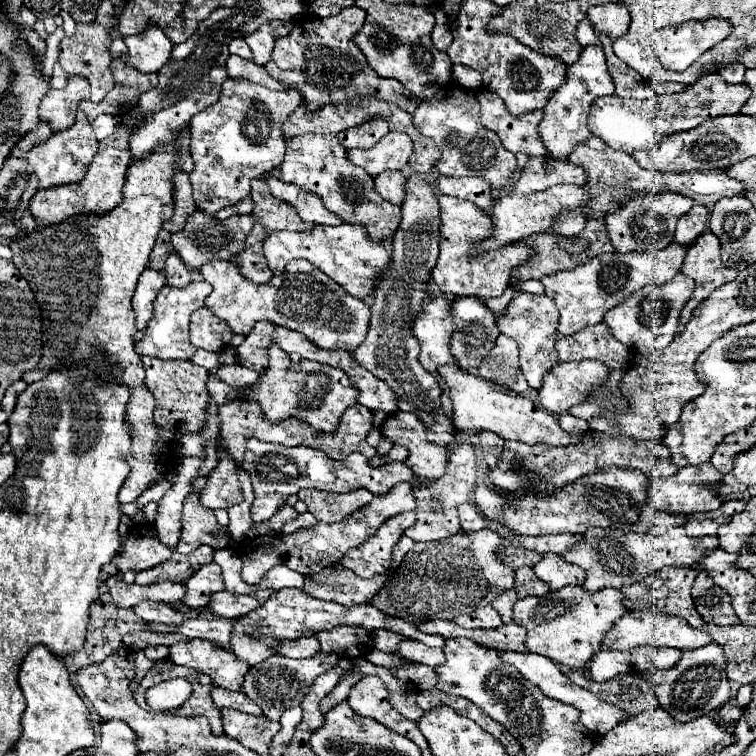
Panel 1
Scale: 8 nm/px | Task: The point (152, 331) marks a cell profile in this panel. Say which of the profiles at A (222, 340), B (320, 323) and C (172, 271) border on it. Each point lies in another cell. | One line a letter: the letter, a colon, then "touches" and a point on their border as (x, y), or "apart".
A: touches (189, 325)
B: touches (210, 292)
C: touches (178, 287)

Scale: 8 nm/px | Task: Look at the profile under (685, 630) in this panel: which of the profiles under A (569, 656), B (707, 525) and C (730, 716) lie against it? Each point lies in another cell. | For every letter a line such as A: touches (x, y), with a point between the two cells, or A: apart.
A: touches (611, 627)
B: apart
C: apart

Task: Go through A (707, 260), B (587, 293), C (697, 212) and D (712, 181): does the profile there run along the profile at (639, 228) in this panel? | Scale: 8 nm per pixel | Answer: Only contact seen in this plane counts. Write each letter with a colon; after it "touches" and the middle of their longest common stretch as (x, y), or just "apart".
A: apart
B: touches (644, 250)
C: touches (679, 219)
D: touches (684, 195)

